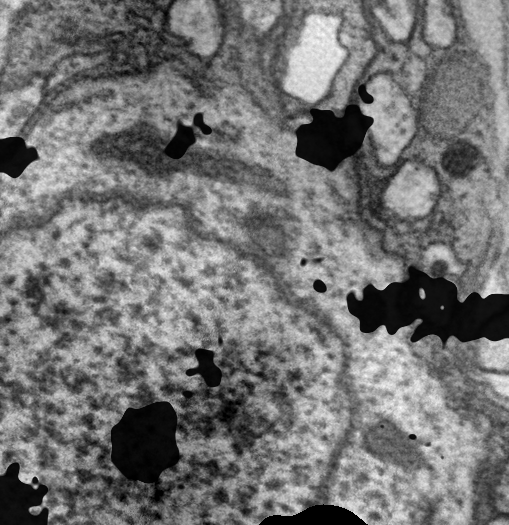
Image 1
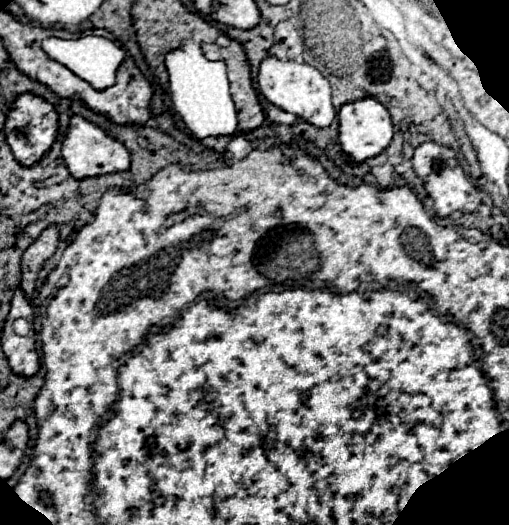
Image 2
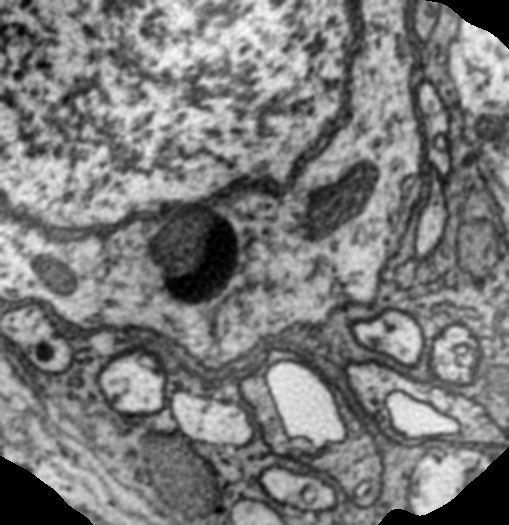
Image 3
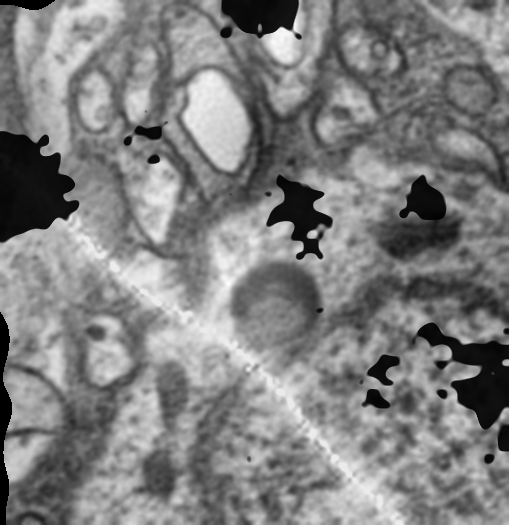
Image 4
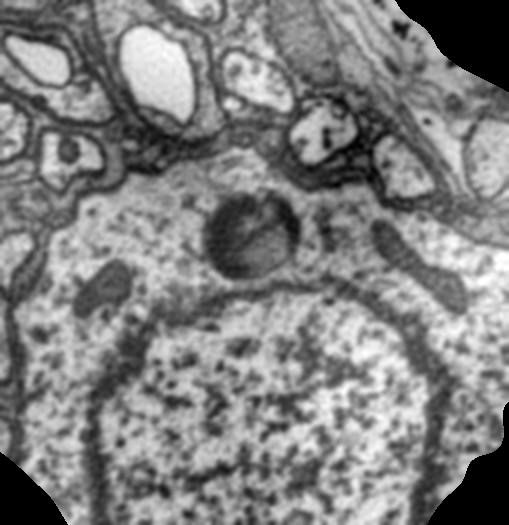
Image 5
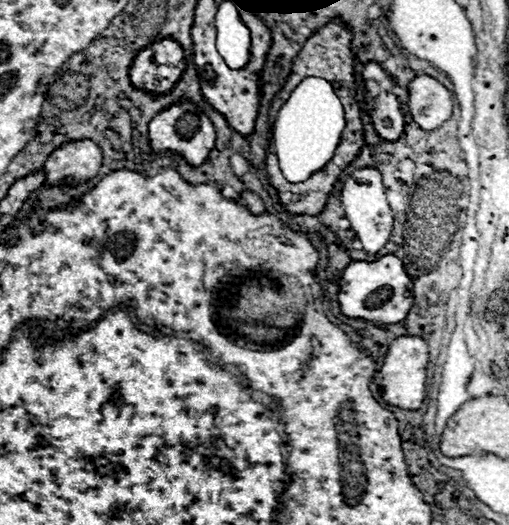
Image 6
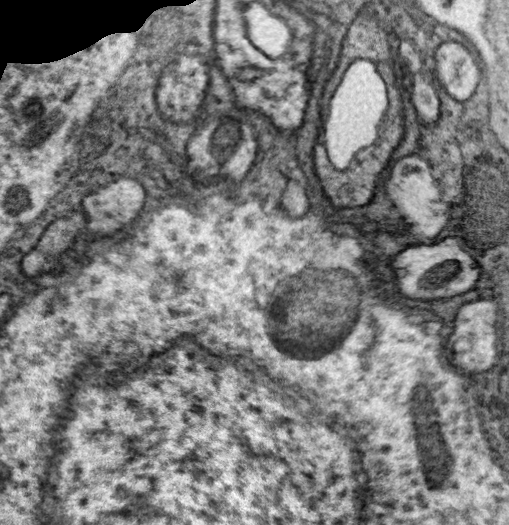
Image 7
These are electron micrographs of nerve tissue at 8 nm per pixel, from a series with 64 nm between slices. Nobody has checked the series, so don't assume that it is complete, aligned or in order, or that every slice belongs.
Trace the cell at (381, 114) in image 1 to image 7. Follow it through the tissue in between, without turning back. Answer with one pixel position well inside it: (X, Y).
(413, 189)

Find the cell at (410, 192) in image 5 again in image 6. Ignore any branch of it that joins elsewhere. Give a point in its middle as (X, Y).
(403, 379)

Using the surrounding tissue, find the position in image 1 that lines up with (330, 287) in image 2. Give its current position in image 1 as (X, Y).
(276, 288)

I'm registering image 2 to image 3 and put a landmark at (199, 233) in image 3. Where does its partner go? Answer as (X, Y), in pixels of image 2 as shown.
(279, 271)

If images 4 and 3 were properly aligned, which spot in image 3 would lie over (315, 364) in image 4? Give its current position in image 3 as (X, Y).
(168, 180)

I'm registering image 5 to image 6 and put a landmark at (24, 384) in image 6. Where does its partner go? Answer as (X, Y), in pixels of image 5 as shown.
(141, 455)

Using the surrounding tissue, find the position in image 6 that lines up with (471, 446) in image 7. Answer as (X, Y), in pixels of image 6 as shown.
(387, 471)

